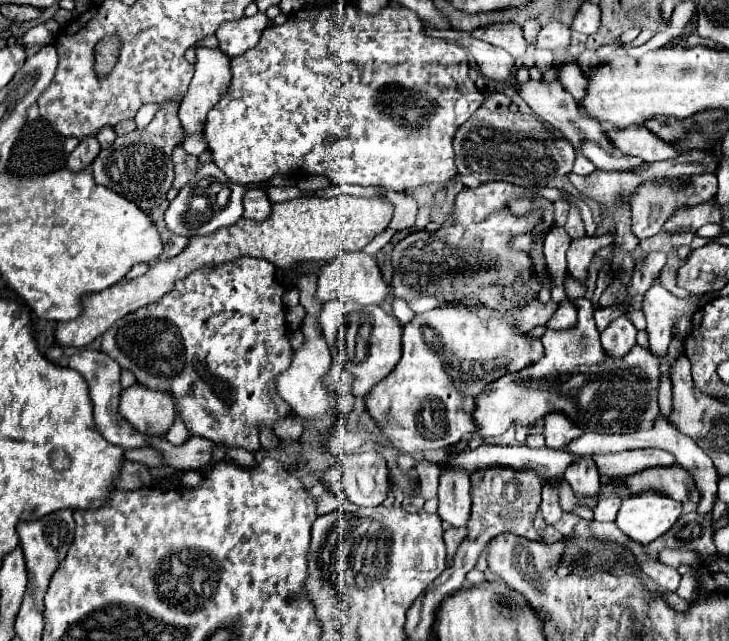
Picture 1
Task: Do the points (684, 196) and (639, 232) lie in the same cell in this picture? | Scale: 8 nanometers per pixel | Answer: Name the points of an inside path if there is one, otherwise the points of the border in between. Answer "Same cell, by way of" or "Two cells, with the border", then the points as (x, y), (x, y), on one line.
Same cell, by way of (645, 204)

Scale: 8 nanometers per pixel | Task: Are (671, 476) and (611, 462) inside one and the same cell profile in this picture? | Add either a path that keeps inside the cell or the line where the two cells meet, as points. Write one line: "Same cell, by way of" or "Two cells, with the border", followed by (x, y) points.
Two cells, with the border (622, 479), (628, 477), (629, 475), (637, 474), (639, 473), (639, 471), (644, 471), (645, 469), (655, 467), (670, 467), (671, 465), (676, 464)

